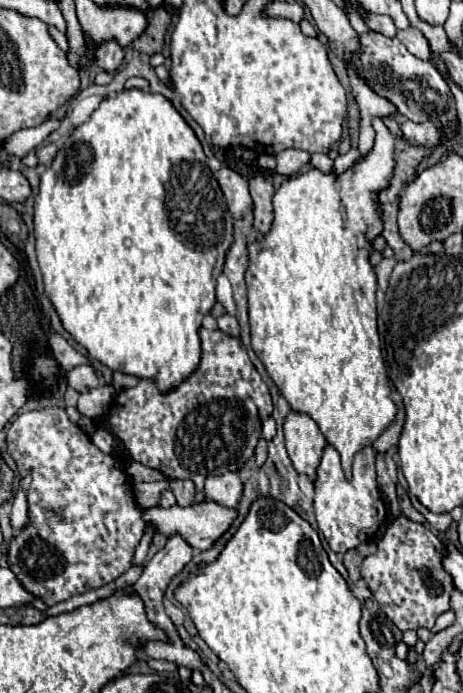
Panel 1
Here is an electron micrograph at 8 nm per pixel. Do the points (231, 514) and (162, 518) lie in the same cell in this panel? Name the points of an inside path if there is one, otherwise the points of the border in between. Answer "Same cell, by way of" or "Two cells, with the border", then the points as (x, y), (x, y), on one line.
Same cell, by way of (196, 522)

